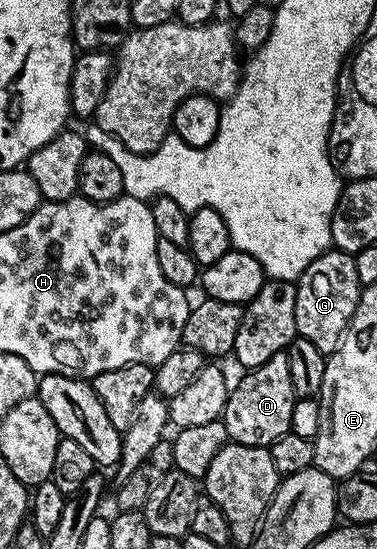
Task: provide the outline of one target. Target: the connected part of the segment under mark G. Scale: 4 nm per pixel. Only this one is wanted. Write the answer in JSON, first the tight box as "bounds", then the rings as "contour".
{"bounds":[295,247,360,355],"contour":[[[338,247],[328,249],[320,257],[313,259],[309,267],[305,267],[295,286],[296,334],[309,339],[309,343],[313,343],[313,347],[317,347],[317,351],[321,351],[324,355],[335,353],[343,341],[343,332],[347,330],[357,311],[360,292],[354,256]]]}

